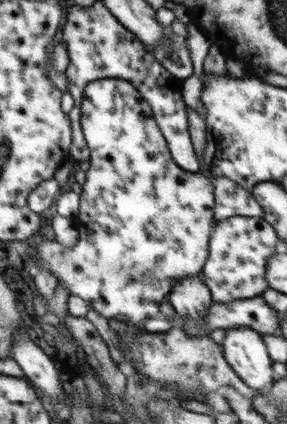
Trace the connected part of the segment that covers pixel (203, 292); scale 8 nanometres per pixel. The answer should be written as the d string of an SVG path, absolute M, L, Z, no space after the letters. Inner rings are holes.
M201 276L179 280L167 296L173 309L181 317L181 327L188 336L196 338L210 335L211 331L204 317L214 299Z

